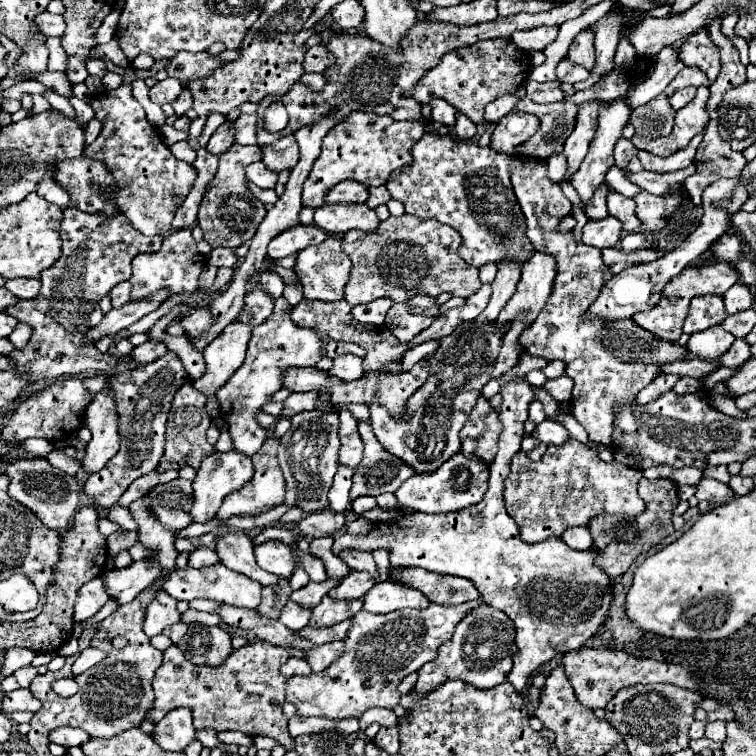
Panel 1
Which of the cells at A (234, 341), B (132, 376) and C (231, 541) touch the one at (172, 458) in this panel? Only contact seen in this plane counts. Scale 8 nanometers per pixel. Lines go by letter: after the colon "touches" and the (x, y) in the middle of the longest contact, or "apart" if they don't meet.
A: touches (196, 390)
B: touches (167, 419)
C: apart

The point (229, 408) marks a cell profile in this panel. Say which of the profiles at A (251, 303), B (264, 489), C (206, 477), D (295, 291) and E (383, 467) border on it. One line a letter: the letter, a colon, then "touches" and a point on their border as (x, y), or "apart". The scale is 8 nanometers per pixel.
A: touches (267, 317)
B: touches (259, 448)
C: touches (242, 453)
D: touches (287, 300)
E: apart

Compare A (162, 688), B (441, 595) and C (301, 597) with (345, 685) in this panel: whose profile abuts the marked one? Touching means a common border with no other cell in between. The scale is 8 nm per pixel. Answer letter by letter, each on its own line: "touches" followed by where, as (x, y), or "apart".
A: touches (285, 689)
B: touches (441, 603)
C: apart

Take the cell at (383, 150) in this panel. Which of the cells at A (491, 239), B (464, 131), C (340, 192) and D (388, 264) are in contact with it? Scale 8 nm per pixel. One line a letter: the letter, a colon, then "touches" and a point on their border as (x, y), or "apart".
A: touches (410, 164)
B: apart
C: touches (340, 182)
D: apart

